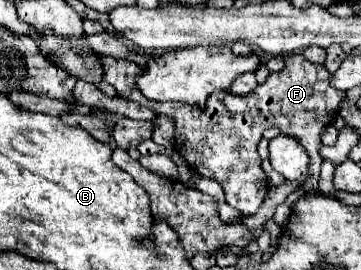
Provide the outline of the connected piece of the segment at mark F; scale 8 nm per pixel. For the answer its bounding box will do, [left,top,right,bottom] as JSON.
[99,55,345,217]

